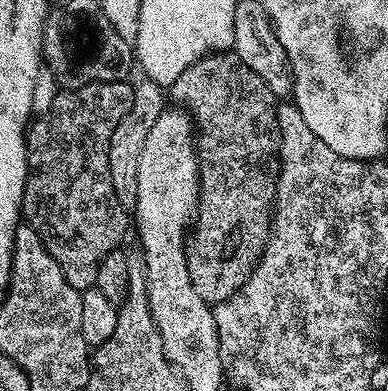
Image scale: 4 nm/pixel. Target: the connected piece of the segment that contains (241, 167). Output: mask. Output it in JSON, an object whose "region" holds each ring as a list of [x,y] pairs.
{"region":[[[216,52],[206,55],[196,60],[169,88],[166,95],[166,103],[171,105],[165,110],[168,114],[181,114],[187,119],[187,125],[190,126],[191,154],[194,155],[195,163],[195,198],[191,199],[191,205],[186,212],[185,223],[189,230],[187,240],[187,263],[189,264],[189,280],[193,280],[193,289],[201,300],[208,304],[224,302],[225,299],[231,298],[245,284],[245,280],[251,275],[253,269],[253,259],[263,255],[263,249],[269,239],[271,239],[271,220],[275,208],[275,179],[273,173],[273,163],[276,161],[279,152],[279,125],[277,124],[277,98],[265,86],[265,82],[252,69],[247,68],[242,60],[234,52]]]}

